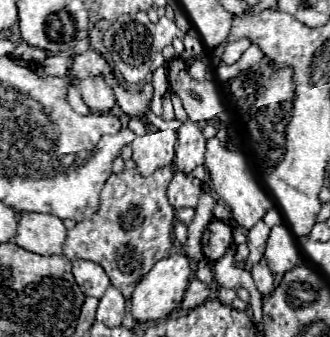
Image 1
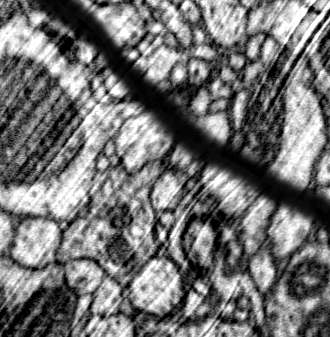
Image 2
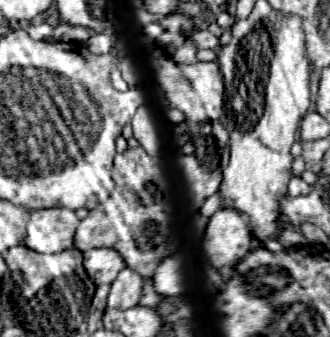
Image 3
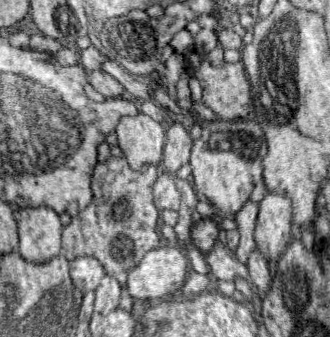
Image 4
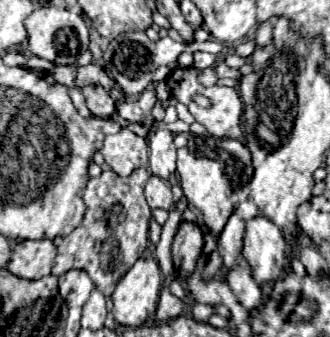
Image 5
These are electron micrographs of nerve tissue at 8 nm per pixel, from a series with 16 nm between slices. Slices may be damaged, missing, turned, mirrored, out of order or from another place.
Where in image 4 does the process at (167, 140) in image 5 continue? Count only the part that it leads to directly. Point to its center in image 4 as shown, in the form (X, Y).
(178, 147)

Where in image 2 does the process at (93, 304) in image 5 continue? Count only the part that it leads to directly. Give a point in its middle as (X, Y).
(107, 298)

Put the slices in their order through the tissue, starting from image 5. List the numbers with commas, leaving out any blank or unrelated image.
5, 2, 1, 3, 4

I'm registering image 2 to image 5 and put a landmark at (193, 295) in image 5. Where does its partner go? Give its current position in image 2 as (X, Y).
(219, 293)

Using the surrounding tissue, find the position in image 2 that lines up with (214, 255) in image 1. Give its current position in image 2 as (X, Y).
(202, 263)

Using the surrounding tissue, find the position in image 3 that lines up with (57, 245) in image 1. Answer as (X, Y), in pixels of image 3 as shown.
(68, 239)

